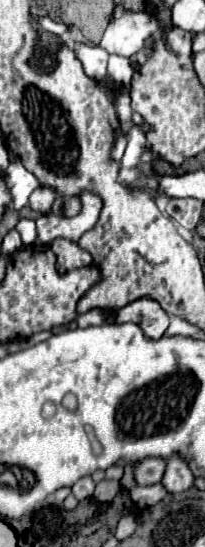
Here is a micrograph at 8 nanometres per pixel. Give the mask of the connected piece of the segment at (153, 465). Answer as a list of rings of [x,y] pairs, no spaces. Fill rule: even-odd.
[[[149,457],[149,459],[143,459],[137,469],[135,469],[135,477],[137,477],[137,483],[139,485],[153,485],[153,483],[159,483],[165,475],[165,459],[161,457]]]

